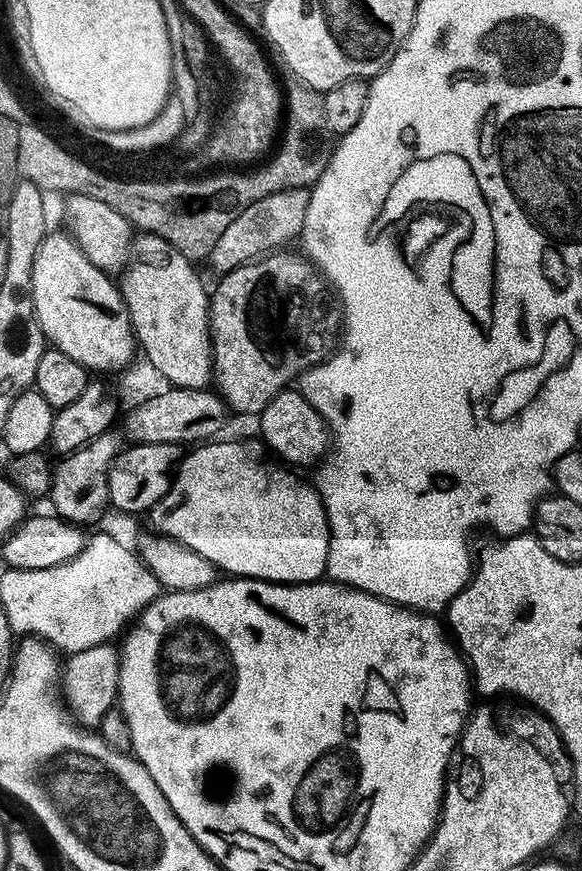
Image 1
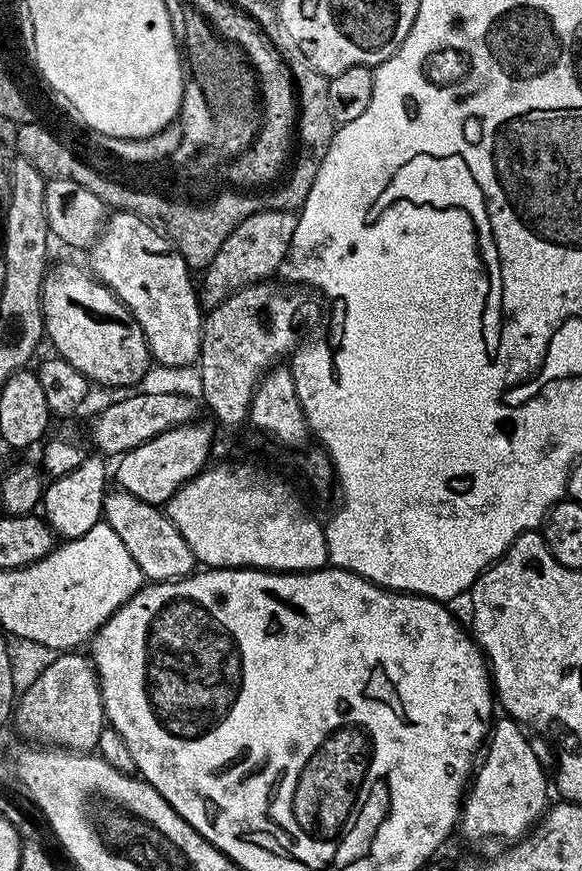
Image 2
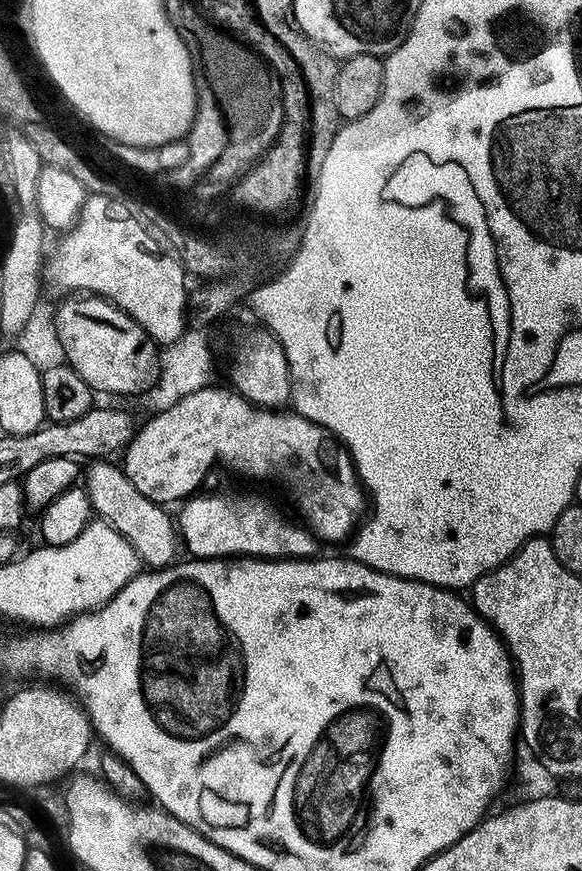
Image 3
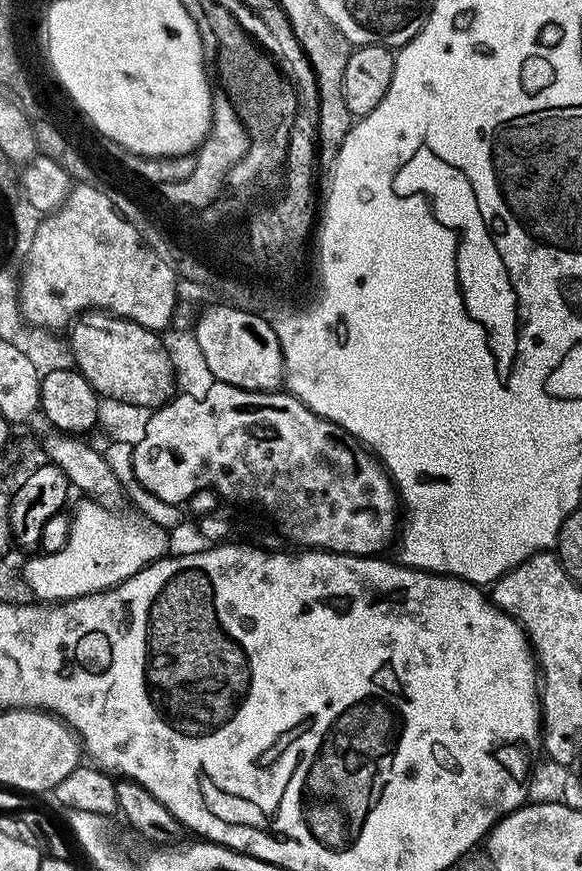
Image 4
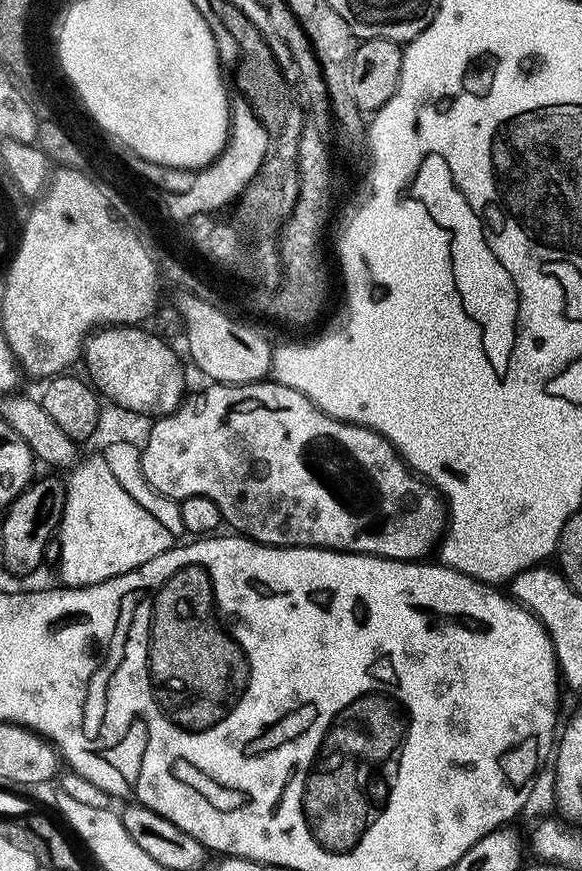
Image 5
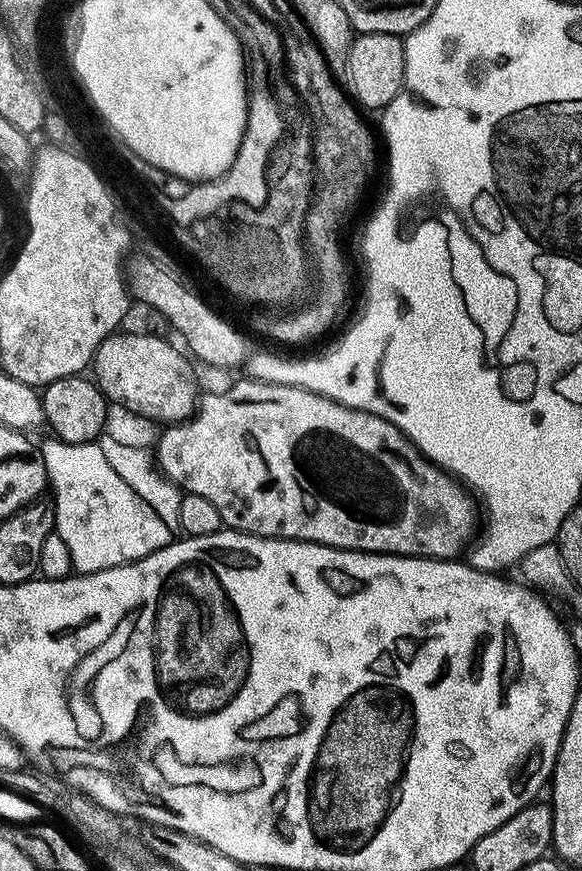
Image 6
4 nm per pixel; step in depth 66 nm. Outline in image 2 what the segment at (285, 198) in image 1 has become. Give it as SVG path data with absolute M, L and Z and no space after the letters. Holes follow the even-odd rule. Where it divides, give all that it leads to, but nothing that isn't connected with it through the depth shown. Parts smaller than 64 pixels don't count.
M266 209L236 226L201 275L203 278L197 296L205 313L212 312L237 289L248 284L261 283L281 269L297 228L296 217L295 213L285 209Z

